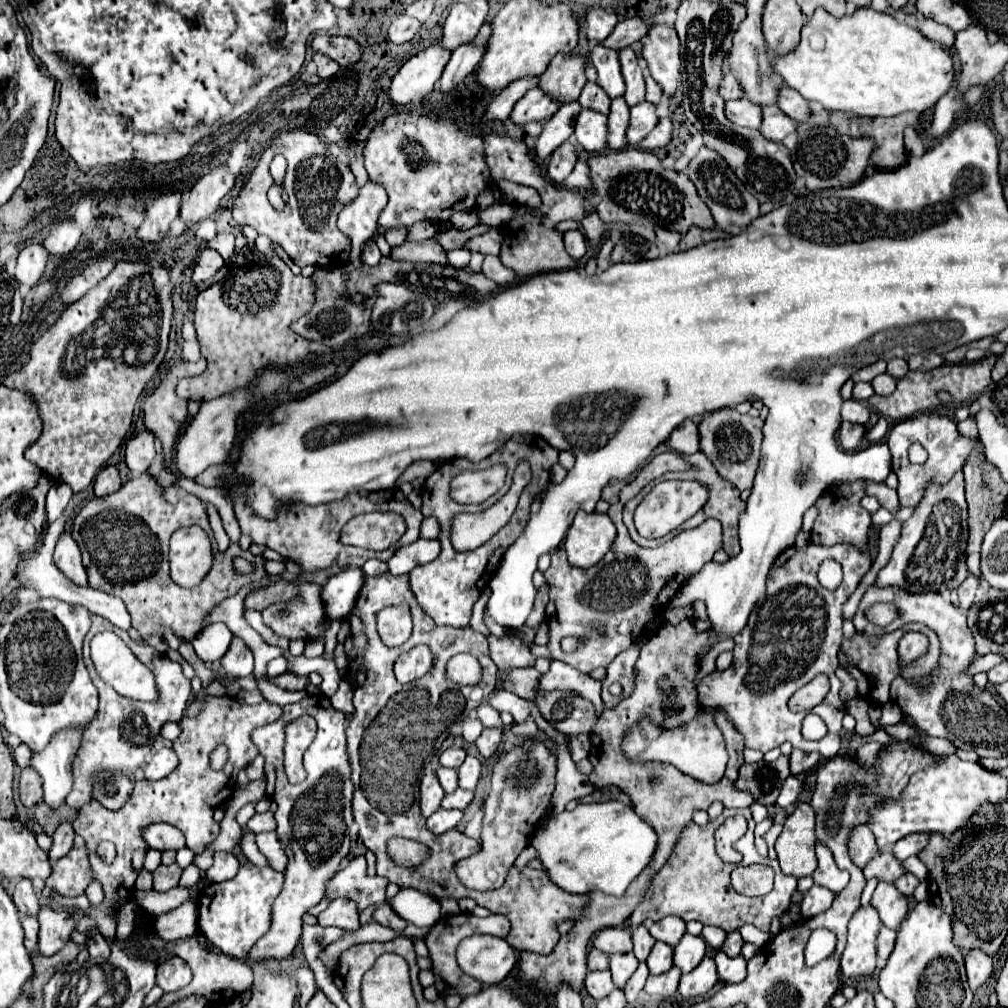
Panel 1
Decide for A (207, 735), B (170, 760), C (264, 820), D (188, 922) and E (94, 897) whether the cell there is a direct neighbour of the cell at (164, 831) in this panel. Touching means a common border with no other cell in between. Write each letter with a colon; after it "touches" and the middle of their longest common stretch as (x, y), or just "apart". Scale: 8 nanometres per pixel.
A: touches (166, 823)
B: apart
C: apart
D: apart
E: apart

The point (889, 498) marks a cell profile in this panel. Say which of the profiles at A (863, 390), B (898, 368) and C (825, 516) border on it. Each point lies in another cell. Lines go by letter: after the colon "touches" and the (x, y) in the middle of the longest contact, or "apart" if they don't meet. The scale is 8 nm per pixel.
A: apart
B: apart
C: touches (865, 487)

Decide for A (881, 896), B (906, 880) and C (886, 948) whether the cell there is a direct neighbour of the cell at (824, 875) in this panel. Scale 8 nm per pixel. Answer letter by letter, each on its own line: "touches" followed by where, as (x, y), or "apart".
A: apart
B: apart
C: apart

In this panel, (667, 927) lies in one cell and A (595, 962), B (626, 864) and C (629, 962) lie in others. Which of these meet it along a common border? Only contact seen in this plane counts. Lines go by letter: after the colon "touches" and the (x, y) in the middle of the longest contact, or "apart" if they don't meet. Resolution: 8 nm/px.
A: apart
B: apart
C: apart

